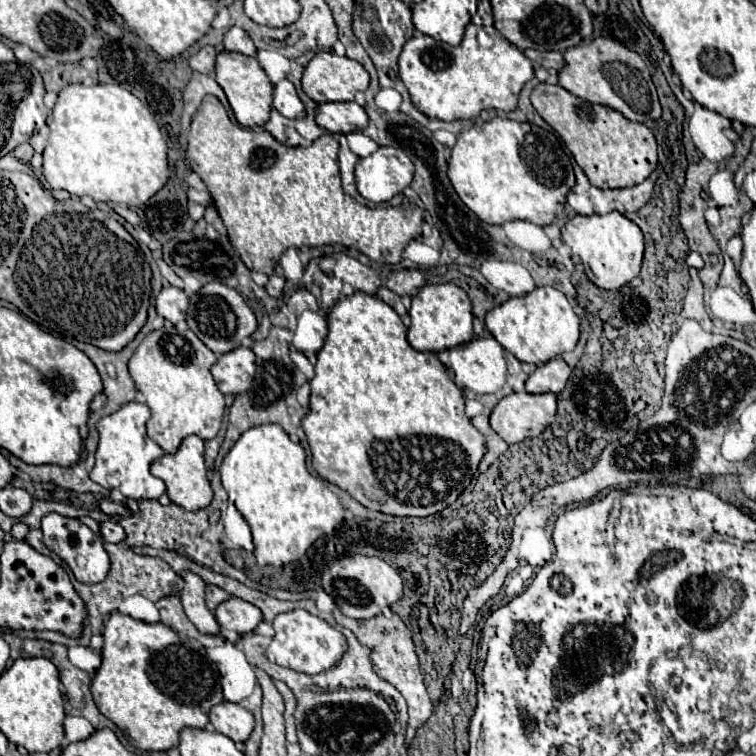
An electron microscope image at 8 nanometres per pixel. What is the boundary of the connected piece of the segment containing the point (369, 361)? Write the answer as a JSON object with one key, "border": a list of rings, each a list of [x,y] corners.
{"border":[[[356,291],[350,297],[338,299],[338,303],[328,313],[328,335],[326,335],[324,347],[318,353],[318,361],[316,361],[314,369],[316,369],[316,375],[310,381],[310,407],[308,407],[310,411],[302,417],[302,429],[308,437],[308,445],[312,451],[312,467],[322,479],[348,491],[364,507],[368,507],[372,511],[396,515],[396,517],[410,517],[410,515],[426,517],[426,515],[438,513],[444,507],[452,505],[458,499],[458,495],[468,487],[468,483],[472,481],[472,477],[478,469],[482,455],[486,453],[484,437],[478,429],[472,427],[470,419],[464,413],[462,389],[450,379],[446,367],[440,363],[440,359],[434,353],[422,353],[422,351],[416,351],[414,347],[410,347],[410,343],[406,341],[406,325],[400,321],[398,313],[390,305],[386,305],[376,295],[368,295],[362,291]]]}

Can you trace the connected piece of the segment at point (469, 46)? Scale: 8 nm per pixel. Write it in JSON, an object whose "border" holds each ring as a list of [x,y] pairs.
{"border":[[[474,23],[466,27],[458,47],[416,33],[406,41],[398,65],[412,105],[428,119],[440,121],[470,119],[486,109],[514,111],[520,89],[534,77],[530,59],[526,59],[516,45],[506,41],[493,25],[482,27]]]}

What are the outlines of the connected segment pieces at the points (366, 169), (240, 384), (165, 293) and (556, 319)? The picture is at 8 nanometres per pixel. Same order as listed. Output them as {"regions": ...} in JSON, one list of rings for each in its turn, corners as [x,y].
{"regions":[[[[378,147],[372,155],[358,161],[356,187],[360,195],[372,203],[384,203],[414,179],[414,163],[402,149]]],[[[236,347],[218,357],[218,361],[210,369],[218,389],[226,395],[238,395],[250,389],[250,383],[256,373],[254,353],[248,347]]],[[[172,285],[162,287],[154,301],[156,301],[158,315],[162,315],[164,319],[168,319],[172,323],[184,319],[184,313],[186,313],[186,307],[188,307],[188,297],[184,295],[182,289],[172,287]]],[[[536,287],[534,291],[530,291],[530,293],[522,295],[522,297],[510,297],[502,305],[494,307],[492,311],[488,311],[488,315],[486,315],[486,329],[518,361],[540,365],[540,363],[546,363],[546,361],[554,359],[556,355],[560,355],[564,351],[572,351],[576,347],[578,333],[580,333],[580,319],[572,311],[572,305],[568,303],[568,299],[564,297],[562,291],[558,291],[556,287]]]]}

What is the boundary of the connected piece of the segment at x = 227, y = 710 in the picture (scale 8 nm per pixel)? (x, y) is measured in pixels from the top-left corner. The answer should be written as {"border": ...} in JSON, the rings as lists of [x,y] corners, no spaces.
{"border":[[[222,701],[210,709],[210,723],[216,731],[228,735],[232,741],[246,741],[254,729],[254,717],[238,703]]]}

